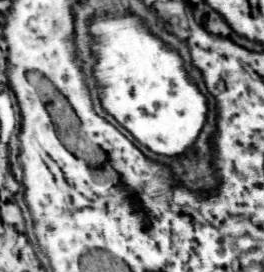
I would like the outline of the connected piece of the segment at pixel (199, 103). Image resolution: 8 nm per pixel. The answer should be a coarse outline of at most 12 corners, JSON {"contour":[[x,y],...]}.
{"contour":[[95,18],[103,108],[183,154],[207,98],[139,18]]}

